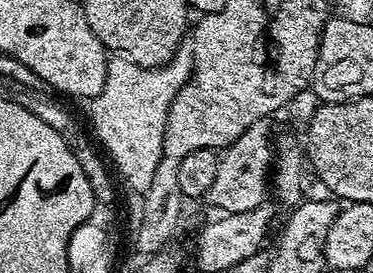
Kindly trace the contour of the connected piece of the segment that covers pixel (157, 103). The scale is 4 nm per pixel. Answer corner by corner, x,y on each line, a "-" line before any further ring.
187,49
177,50
174,57
164,66
153,70
142,68
138,64
130,64
125,58
116,56
109,61
106,82
98,97
91,99
90,120
94,128
93,135
99,145
108,149
107,157
112,157
111,165
116,165
115,173
124,177
124,182
132,190
143,192
150,188
150,180
154,180
154,168
158,168
158,160
162,156
162,140
166,128
166,116
170,104
192,74
192,55

